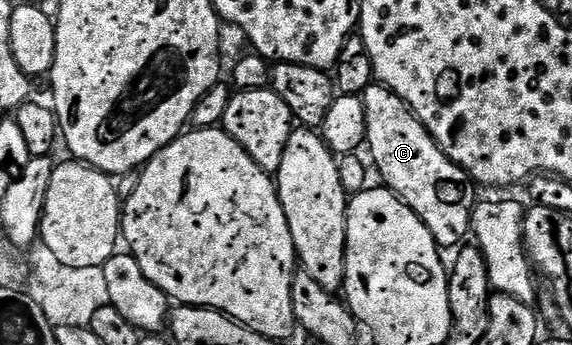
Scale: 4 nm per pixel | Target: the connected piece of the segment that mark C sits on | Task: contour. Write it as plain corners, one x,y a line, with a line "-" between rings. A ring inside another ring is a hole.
374,84
372,86
368,86
365,89
365,93
363,95
365,99
365,107
367,108
367,136
365,137
365,141
367,143
367,151
369,150
368,157
371,159
373,157
372,165
375,167
377,165
377,170
381,173
381,178
386,187
392,190
397,197
402,198
406,204
413,209
415,212
415,216
419,216
419,220
423,220
423,224
427,224
427,228
431,232
431,236
434,240
436,240
438,247
446,248
445,246
453,246
452,248
457,248
462,245
471,234
471,227
473,225
473,208
475,205
475,197
473,198
473,190
475,191
475,183
472,178
469,177
469,173
463,169
459,164
455,164
450,158
447,157
446,154
442,152
439,148
439,144
435,139
432,138
431,135
427,132
427,128
424,126
421,121
418,120
416,116
413,115
412,110
409,109
409,106
403,99
399,96
395,96
395,92
391,92
386,88
386,86
382,86
380,84

